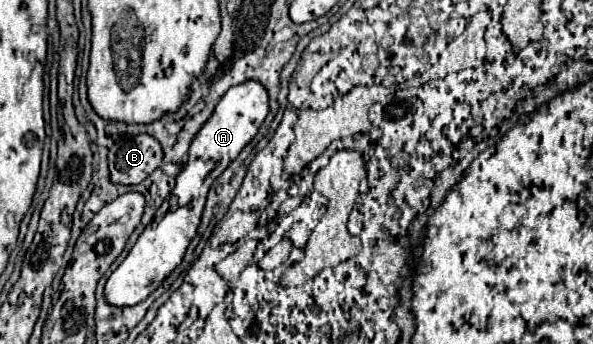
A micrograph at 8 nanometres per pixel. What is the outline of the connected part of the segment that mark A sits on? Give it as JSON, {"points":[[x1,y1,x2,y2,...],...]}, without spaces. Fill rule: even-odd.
{"points":[[255,80,243,82,225,92,225,96,215,106,211,118,197,132,197,138,193,138,189,146,189,160,177,176,175,188,163,200,153,220,147,224,135,246,129,250,127,258,109,276,105,284,105,300,111,306,125,308,143,302,157,286,161,286,161,282,175,270,175,266,181,264,183,254,197,232,209,186,253,140,267,112,267,90]]}

